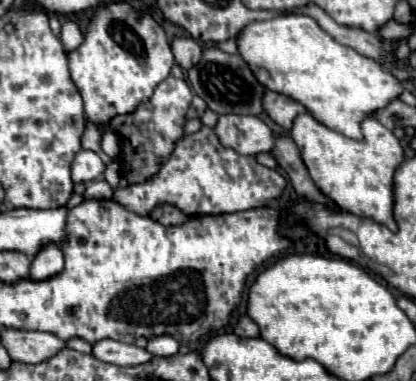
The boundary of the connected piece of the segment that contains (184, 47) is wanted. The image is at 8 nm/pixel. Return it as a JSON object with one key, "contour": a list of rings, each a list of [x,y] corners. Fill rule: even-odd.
{"contour":[[[176,38],[172,42],[172,54],[176,58],[176,64],[182,66],[182,70],[190,70],[200,62],[202,48],[196,40],[192,38]]]}

